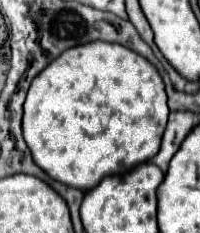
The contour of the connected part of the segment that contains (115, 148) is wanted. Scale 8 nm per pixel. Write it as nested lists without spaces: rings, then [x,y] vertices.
[[[105,41],[63,51],[33,79],[23,109],[23,137],[33,161],[51,179],[83,193],[103,177],[129,173],[155,157],[169,115],[157,69],[131,49]]]

